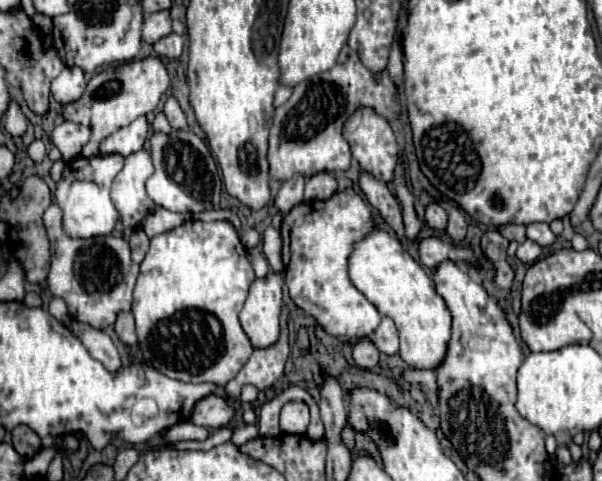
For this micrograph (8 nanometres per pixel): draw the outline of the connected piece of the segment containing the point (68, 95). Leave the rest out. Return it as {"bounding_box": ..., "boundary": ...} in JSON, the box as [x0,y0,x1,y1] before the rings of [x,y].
{"bounding_box":[52,67,86,105],"boundary":[[[66,67],[52,81],[52,95],[60,105],[80,99],[84,95],[84,89],[86,89],[86,77],[78,67]]]}

